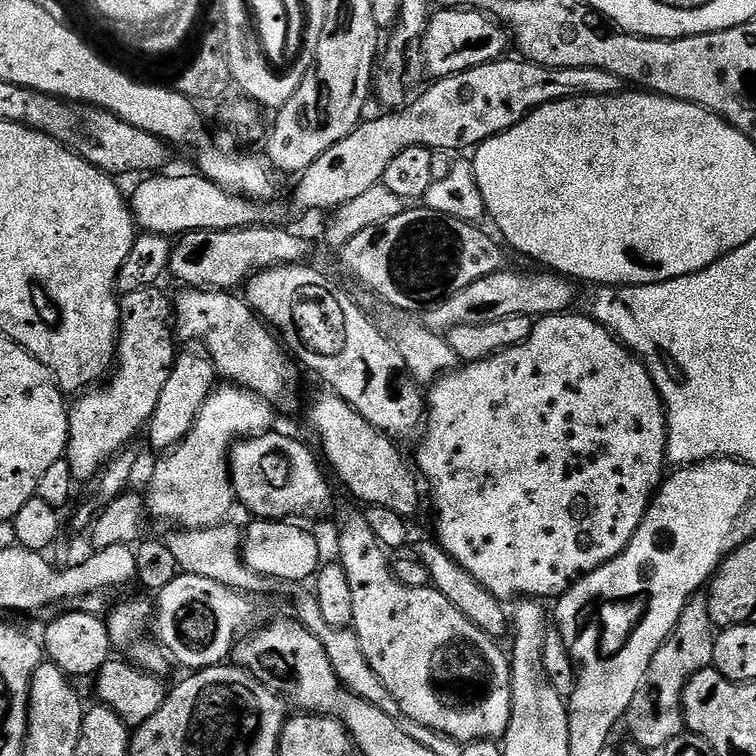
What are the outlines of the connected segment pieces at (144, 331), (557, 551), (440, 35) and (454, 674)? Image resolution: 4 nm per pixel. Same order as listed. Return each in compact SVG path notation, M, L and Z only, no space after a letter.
M149 286L142 290L134 290L130 294L126 294L120 300L120 335L116 341L116 358L114 361L114 371L107 377L106 382L101 383L99 386L93 386L77 395L76 401L71 401L68 410L68 450L66 453L66 459L70 462L70 474L74 474L74 478L78 482L84 482L84 480L95 481L99 477L100 473L104 470L104 465L117 455L122 449L128 446L128 442L135 438L136 435L143 433L147 429L148 422L151 420L154 414L154 406L158 406L158 398L162 395L162 389L165 388L166 382L170 379L172 368L176 365L176 358L178 355L177 337L174 335L174 328L170 321L174 316L174 304L164 292L159 292L159 287Z
M572 315L539 317L533 323L532 333L526 342L495 352L485 360L465 363L439 377L426 392L426 427L422 432L424 441L416 452L414 464L426 481L427 491L428 488L432 491L432 508L436 511L435 539L444 547L446 554L450 554L450 558L462 566L462 570L478 578L478 582L482 582L490 594L505 602L517 598L559 598L577 578L622 554L666 476L668 415L664 413L664 403L650 378L648 367L635 352L624 347L608 329L602 327L598 320L593 320L591 315Z
M441 8L433 11L424 27L424 35L418 41L420 56L429 77L453 76L474 66L489 64L501 59L510 48L510 37L499 20L493 20L486 12L467 8Z
M348 512L340 528L340 556L338 563L346 570L350 590L354 593L354 618L351 627L366 654L366 662L378 674L382 686L390 690L398 702L400 716L415 724L441 732L452 740L461 742L499 741L508 731L512 717L512 666L507 651L499 648L493 637L486 635L470 618L466 618L441 592L429 586L411 588L402 586L392 573L390 556L374 538L367 515Z

